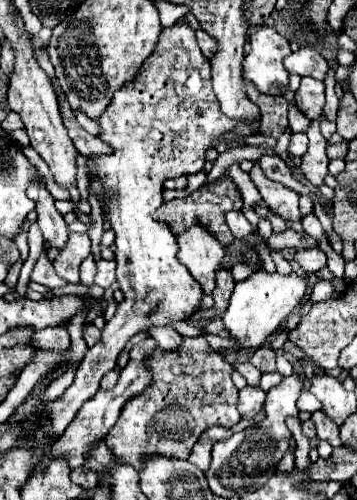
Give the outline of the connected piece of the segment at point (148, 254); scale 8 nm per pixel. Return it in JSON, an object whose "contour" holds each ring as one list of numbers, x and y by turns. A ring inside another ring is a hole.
{"contour":[[183,17,173,27,163,29,155,53,149,59,145,59,137,79,121,87,121,91,115,91,109,103,109,109,105,109,105,113,101,113,101,117,97,117,95,121,101,131,99,139,107,143,113,149,113,153,89,157,87,161,89,189,101,203,103,219,115,231,117,283,121,291,125,293,125,301,119,305,115,317,105,323,101,339,91,349,87,349,71,387,57,401,49,403,47,409,51,417,51,427,47,429,45,441,61,435,67,429,67,425,73,421,81,405,97,393,101,377,107,371,115,369,117,365,115,361,119,353,123,351,123,347,135,333,157,327,157,325,167,325,171,321,181,321,185,319,187,313,193,313,193,309,199,305,201,295,203,295,201,285,191,277,187,267,177,261,177,239,171,233,167,223,153,219,153,213,163,203,163,181,171,177,179,177,183,173,199,173,205,165,205,151,211,147,211,143,219,135,233,131,233,127,237,127,237,119,229,119,219,109,217,97,211,89,209,59,201,55,199,45,195,41,195,31,187,25]]}

